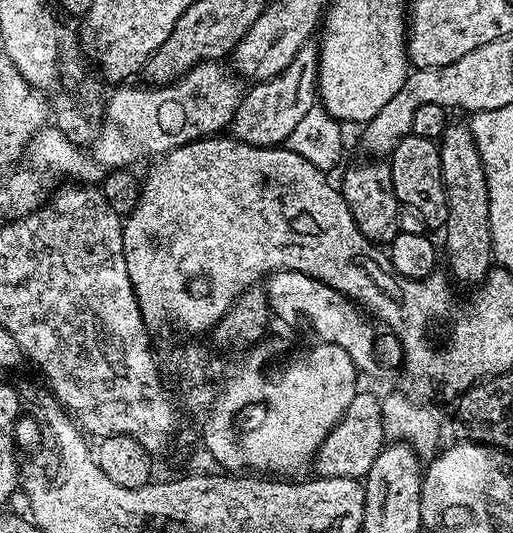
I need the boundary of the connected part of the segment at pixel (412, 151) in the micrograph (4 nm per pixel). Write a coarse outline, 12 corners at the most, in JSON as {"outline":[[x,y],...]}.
{"outline":[[412,134],[393,147],[387,180],[426,229],[449,213],[438,141]]}

